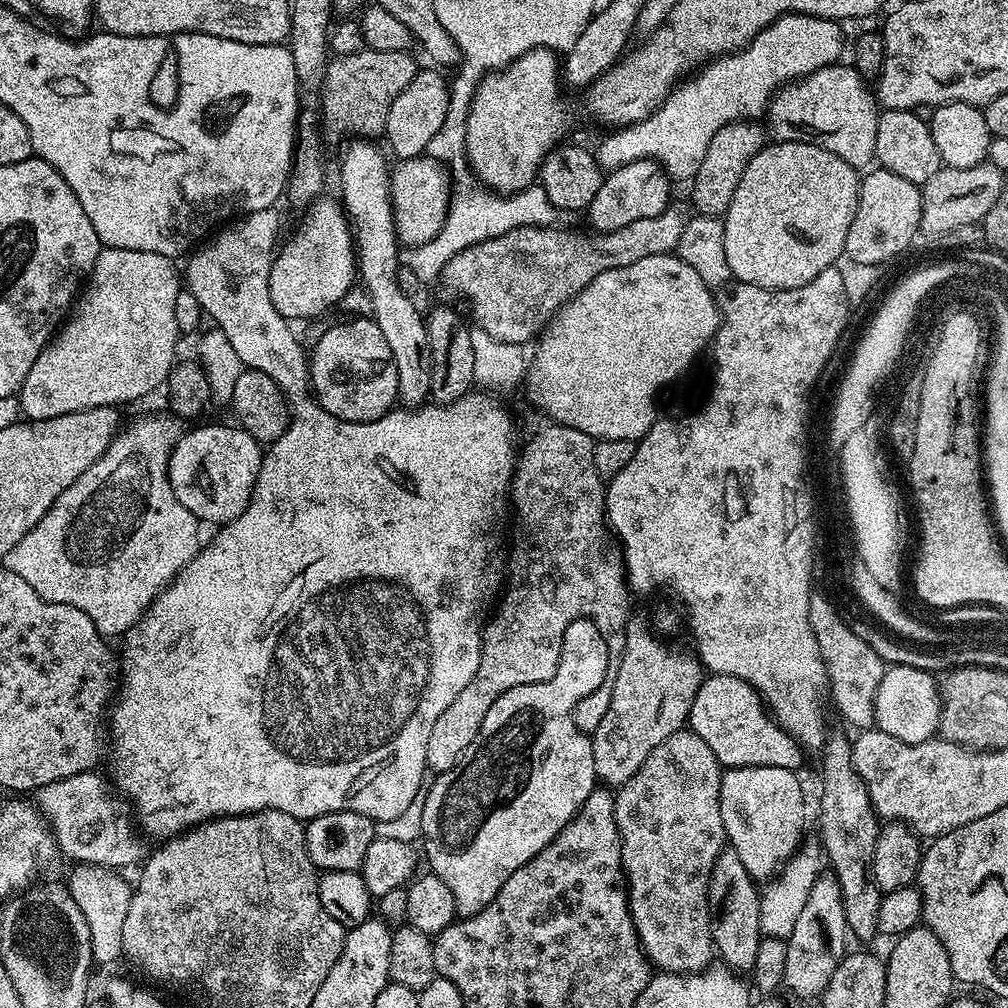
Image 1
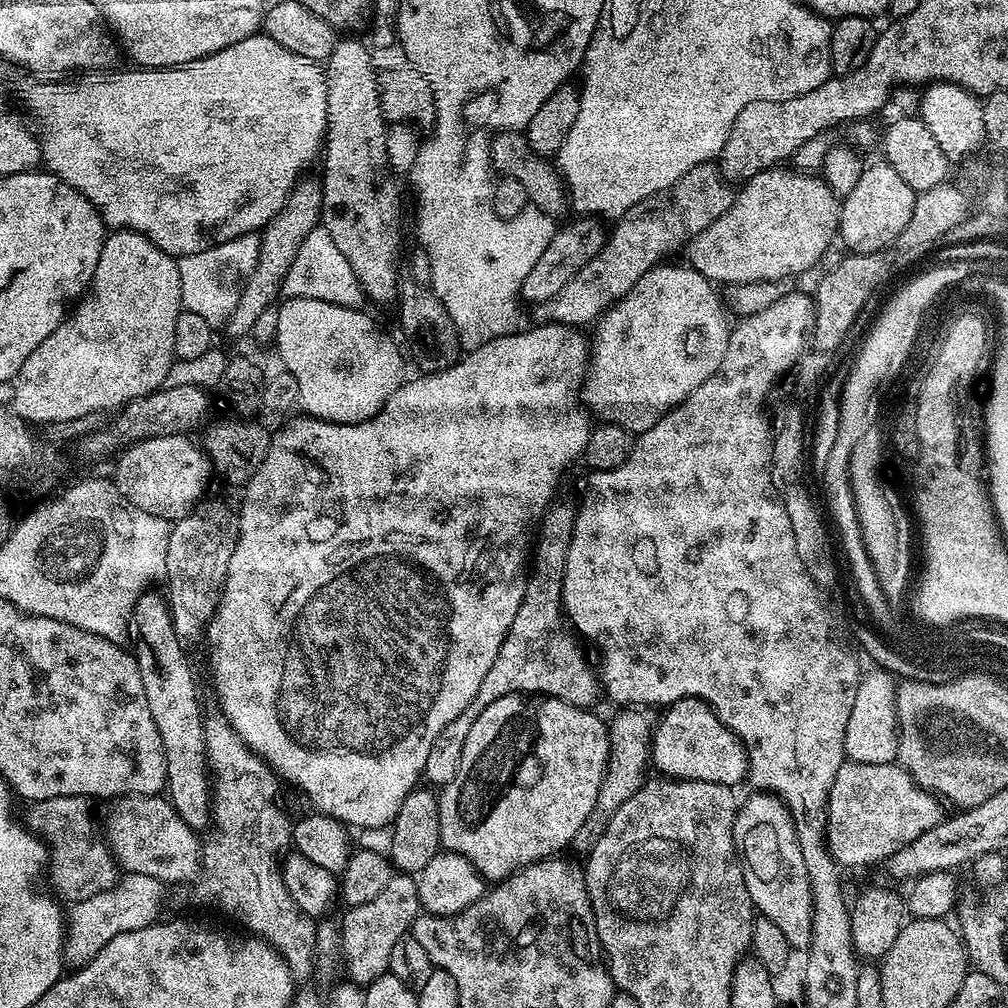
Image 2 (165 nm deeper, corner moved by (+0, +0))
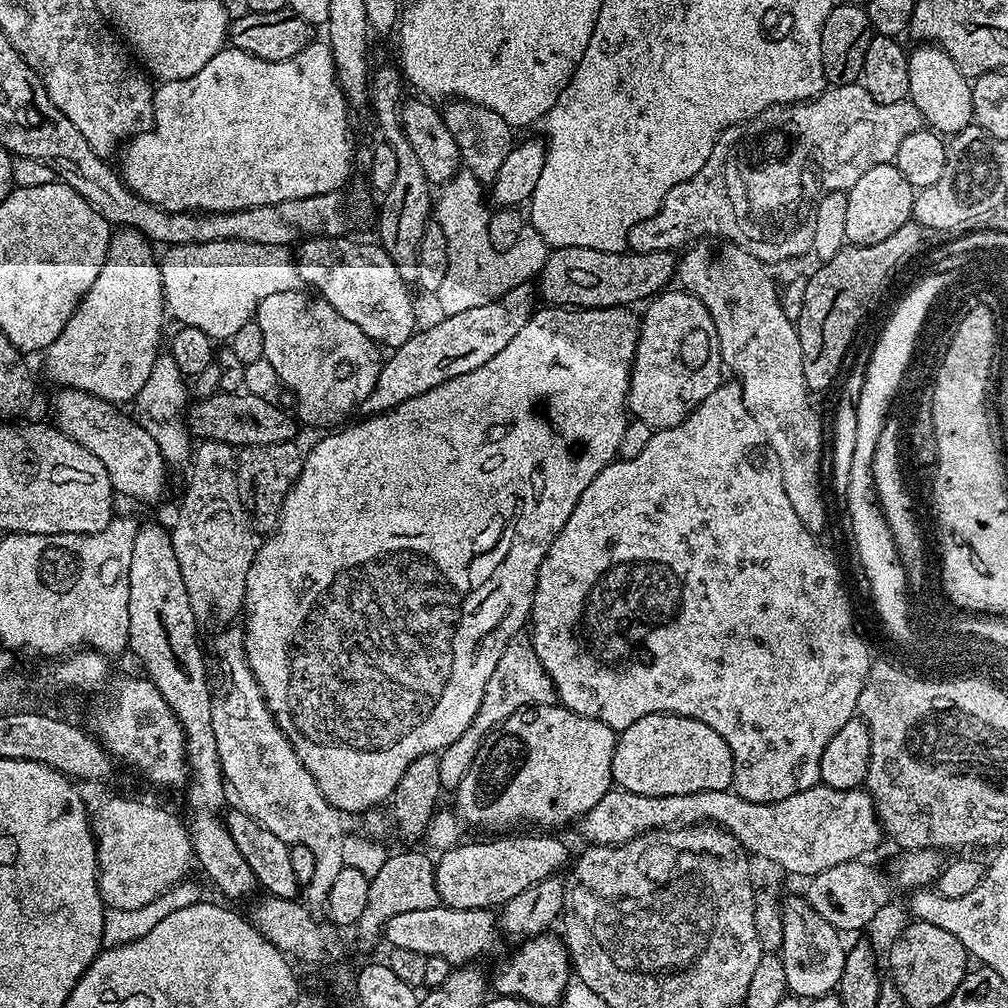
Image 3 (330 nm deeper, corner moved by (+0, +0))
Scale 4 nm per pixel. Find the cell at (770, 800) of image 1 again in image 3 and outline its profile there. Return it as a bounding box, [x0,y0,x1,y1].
[778,895,847,1000]

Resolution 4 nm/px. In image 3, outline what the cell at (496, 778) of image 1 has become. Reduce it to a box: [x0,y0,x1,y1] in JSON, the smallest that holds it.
[454,704,617,834]

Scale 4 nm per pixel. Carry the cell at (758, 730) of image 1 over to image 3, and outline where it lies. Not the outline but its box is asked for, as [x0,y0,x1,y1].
[612,716,732,796]

